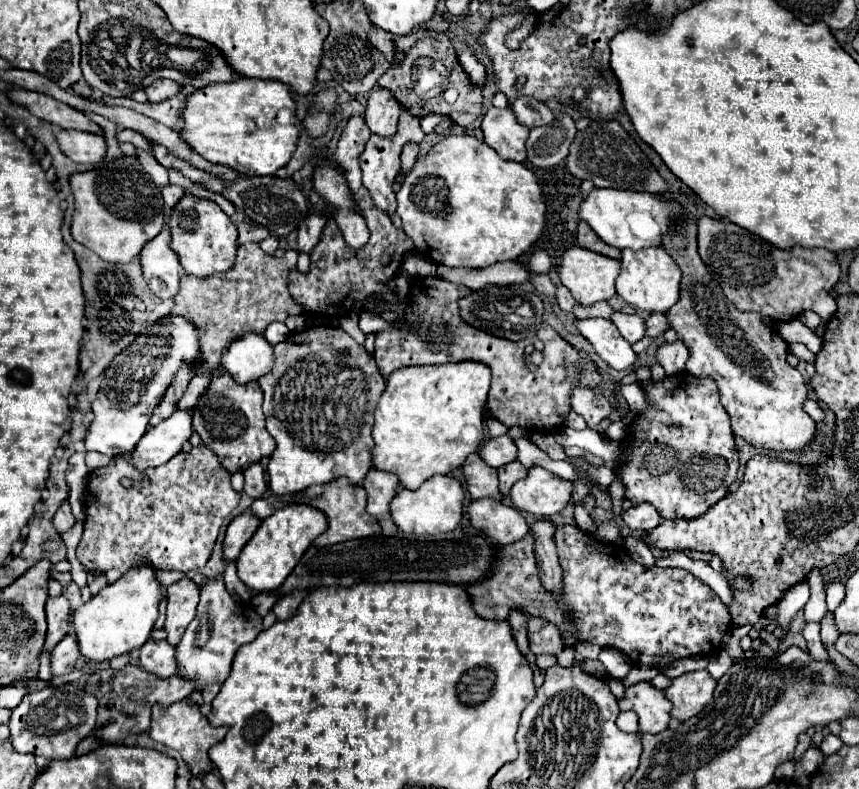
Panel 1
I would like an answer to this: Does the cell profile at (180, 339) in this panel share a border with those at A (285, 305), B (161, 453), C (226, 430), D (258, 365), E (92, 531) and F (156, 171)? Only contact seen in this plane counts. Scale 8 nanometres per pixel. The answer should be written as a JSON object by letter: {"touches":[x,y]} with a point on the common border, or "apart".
{"A":{"touches":[183,366]},"B":{"touches":[139,440]},"C":"apart","D":"apart","E":{"touches":[120,455]},"F":"apart"}

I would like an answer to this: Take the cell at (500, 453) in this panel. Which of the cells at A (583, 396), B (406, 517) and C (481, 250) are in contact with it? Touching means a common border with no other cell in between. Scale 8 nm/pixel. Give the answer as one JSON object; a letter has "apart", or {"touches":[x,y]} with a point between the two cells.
{"A":"apart","B":"apart","C":"apart"}

